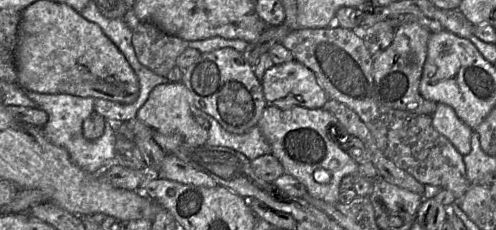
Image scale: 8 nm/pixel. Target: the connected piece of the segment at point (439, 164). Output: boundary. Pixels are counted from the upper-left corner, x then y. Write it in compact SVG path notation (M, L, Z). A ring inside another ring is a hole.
M338 26L298 29L289 33L281 44L292 53L294 60L315 74L318 84L329 99L345 104L360 117L386 158L420 183L451 191L456 201L464 196L470 182L463 155L433 127L431 115L392 109L379 101L373 79L374 56L360 37L360 31Z

